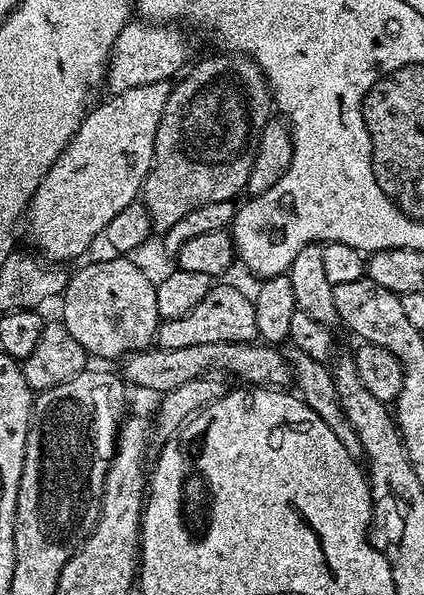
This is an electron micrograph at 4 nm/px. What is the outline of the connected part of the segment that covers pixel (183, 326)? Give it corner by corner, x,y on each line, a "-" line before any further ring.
217,282
210,287
207,298
195,306
183,318
161,320
157,325
156,347
180,350
186,346
207,346
208,344
248,344
258,339
255,322
255,306
252,299
244,296
237,288

